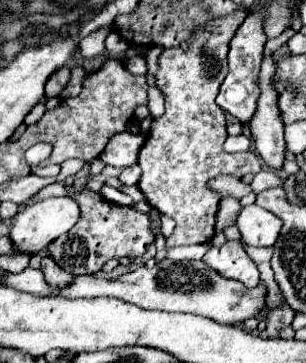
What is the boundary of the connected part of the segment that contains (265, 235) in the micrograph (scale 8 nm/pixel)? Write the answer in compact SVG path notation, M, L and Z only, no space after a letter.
M256 204L244 206L238 212L236 224L248 246L272 246L282 230L282 220Z

